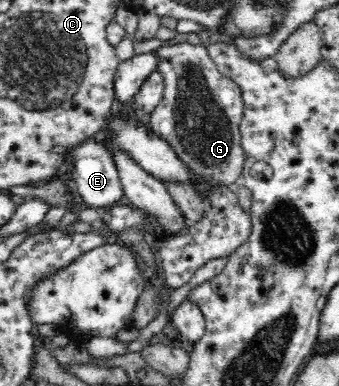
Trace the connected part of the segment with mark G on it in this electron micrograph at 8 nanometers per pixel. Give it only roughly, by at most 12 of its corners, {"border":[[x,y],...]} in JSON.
{"border":[[204,46],[155,52],[151,129],[201,182],[240,183],[240,87]]}

